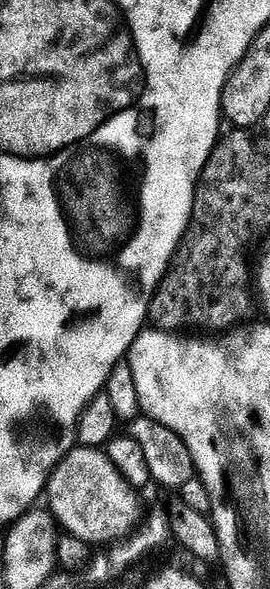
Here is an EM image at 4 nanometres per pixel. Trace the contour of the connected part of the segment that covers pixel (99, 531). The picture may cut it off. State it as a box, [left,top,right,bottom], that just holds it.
[46,446,144,545]

